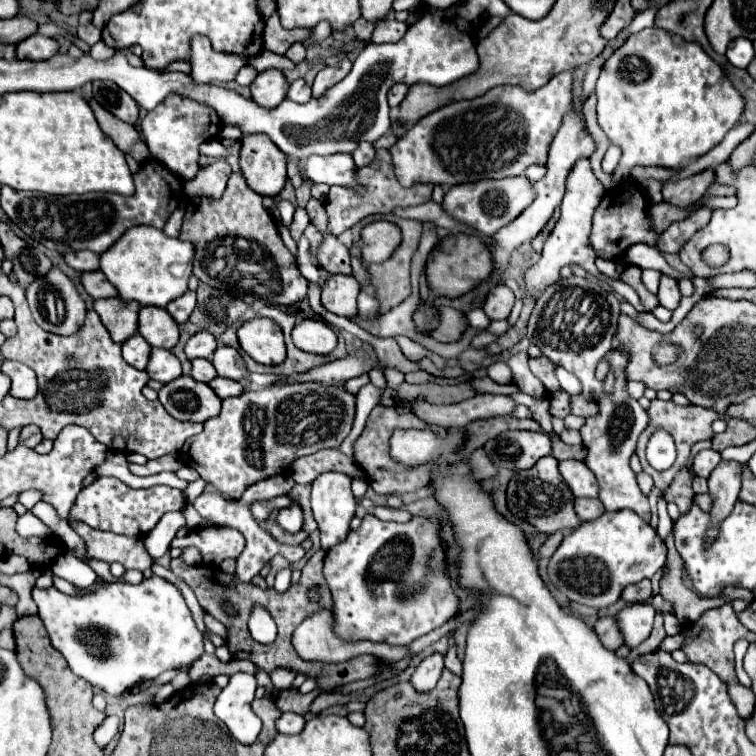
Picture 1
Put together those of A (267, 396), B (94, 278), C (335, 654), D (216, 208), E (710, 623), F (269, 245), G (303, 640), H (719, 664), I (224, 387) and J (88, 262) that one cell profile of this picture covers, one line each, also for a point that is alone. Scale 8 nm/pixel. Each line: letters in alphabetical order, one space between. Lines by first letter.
A
B
C G
D F
E H
I
J

